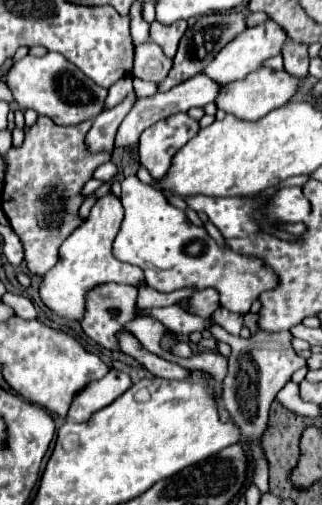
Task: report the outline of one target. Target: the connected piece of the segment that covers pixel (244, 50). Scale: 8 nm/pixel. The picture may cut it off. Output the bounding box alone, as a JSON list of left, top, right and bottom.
[203,21,287,85]

